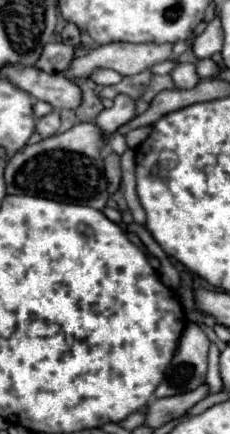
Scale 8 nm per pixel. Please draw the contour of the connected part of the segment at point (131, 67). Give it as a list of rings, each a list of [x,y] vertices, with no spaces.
[[[114,42],[98,46],[84,58],[74,58],[70,76],[88,76],[94,68],[110,68],[122,76],[134,76],[172,56],[172,44]]]

